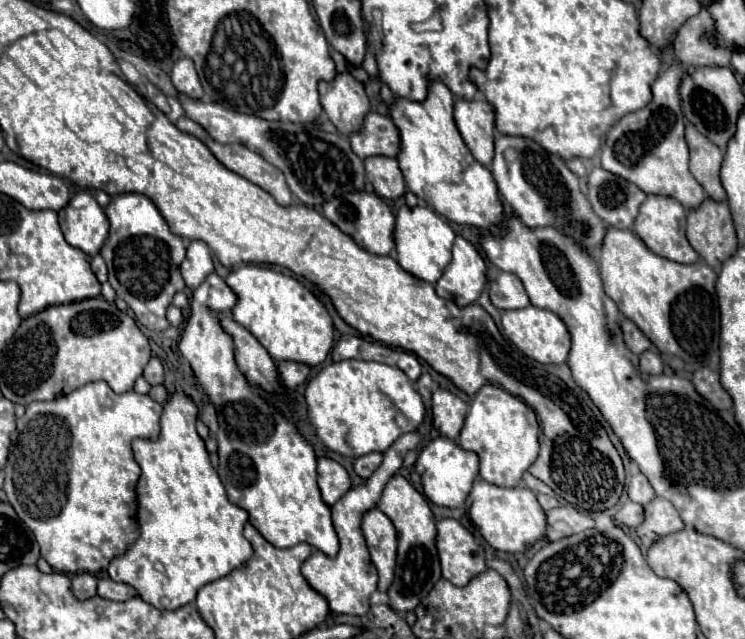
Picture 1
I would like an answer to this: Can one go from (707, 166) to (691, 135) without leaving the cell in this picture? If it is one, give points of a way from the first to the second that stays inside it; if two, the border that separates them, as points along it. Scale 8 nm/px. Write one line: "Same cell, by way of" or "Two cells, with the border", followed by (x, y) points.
Same cell, by way of (701, 150)

